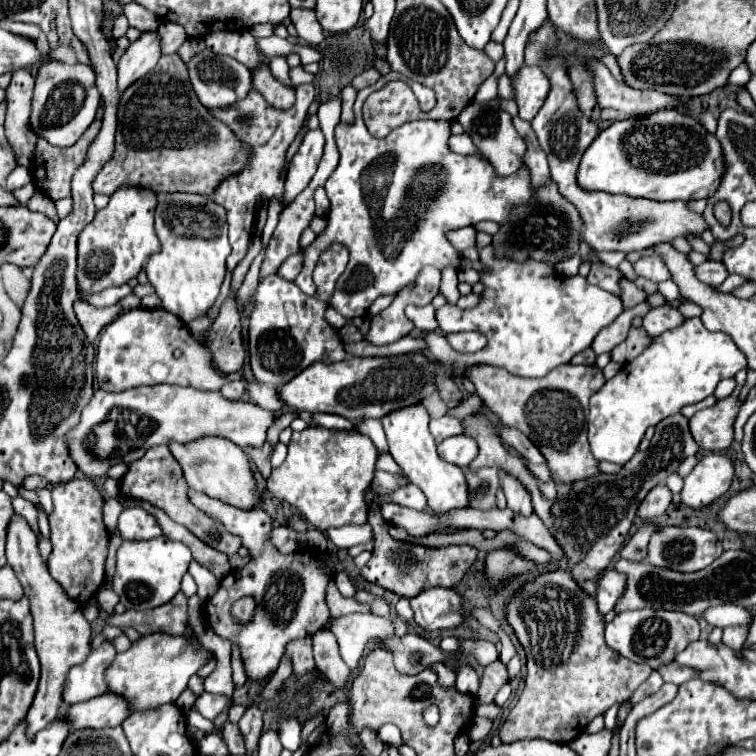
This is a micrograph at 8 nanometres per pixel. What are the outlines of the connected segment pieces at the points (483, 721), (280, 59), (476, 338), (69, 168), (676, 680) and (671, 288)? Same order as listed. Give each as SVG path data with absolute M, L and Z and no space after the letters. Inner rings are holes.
M475 716L474 724L469 732L470 740L481 741L489 734L492 728L493 720L486 717Z
M272 56L270 58L270 70L274 74L274 78L278 78L282 84L286 86L292 86L290 80L288 80L288 64L286 64L286 56Z
M462 332L462 334L448 334L446 336L448 344L456 352L478 352L480 348L486 346L486 336L480 332Z
M94 120L84 132L84 136L70 148L58 148L52 146L46 138L38 138L36 164L32 158L32 166L28 170L42 194L52 200L60 200L72 194L72 174L76 172L76 166L84 162L84 154L88 154L88 146L92 144L92 138L96 138L98 132L100 120Z
M676 660L674 662L668 662L668 666L660 666L658 670L664 678L664 682L672 682L672 684L682 684L684 680L692 680L692 678L698 678L698 670L696 668L688 668L688 666L680 666Z
M672 280L660 282L660 284L658 284L658 292L666 298L666 302L668 302L668 304L680 296L680 292L678 292L678 288L674 286L674 282L672 282Z

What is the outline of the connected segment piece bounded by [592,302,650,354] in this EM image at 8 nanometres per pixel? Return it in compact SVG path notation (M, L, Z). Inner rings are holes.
M644 302L638 304L638 306L634 306L634 308L630 308L630 310L624 310L606 330L602 330L602 332L596 336L596 340L592 342L592 350L594 350L596 354L610 352L614 346L618 346L620 342L626 340L632 318L634 318L634 316L644 316L648 310L650 310L650 306L644 304Z

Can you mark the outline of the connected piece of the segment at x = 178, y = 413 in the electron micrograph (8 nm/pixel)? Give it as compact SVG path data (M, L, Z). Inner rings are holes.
M176 384L140 386L120 394L96 390L92 402L82 412L80 424L68 432L68 442L70 456L80 472L84 472L88 478L100 478L106 476L108 466L118 462L128 464L136 458L142 458L150 446L168 444L170 440L188 444L200 436L224 436L238 444L242 450L260 448L274 420L274 412L264 410L254 402L226 400L218 392L204 392ZM108 420L114 420L114 448L102 450L94 428Z

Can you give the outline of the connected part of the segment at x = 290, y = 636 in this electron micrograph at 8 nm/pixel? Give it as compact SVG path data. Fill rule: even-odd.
M190 488L190 500L196 502L198 508L210 512L218 522L222 522L232 534L242 538L242 544L250 548L252 560L240 568L232 570L222 582L220 590L208 600L206 614L208 626L222 638L240 646L242 662L250 680L264 680L266 676L274 674L278 662L282 658L284 646L306 634L314 634L330 620L330 610L326 604L326 588L332 582L324 564L320 564L318 552L312 548L300 548L292 554L282 554L274 548L270 534L272 534L272 518L262 510L240 510L208 498ZM242 596L254 596L256 600L256 614L254 620L238 624L234 622L230 608Z

